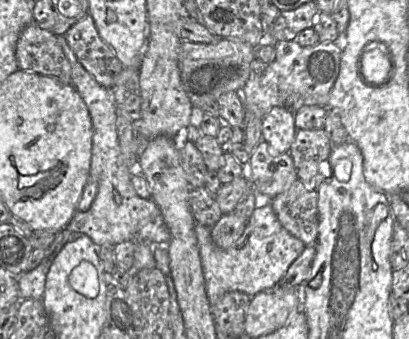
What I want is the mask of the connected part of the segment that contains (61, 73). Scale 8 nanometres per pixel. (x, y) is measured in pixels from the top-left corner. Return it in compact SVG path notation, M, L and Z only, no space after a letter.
M36 22L26 26L16 44L19 70L52 77L63 84L71 84L71 65L56 35Z

